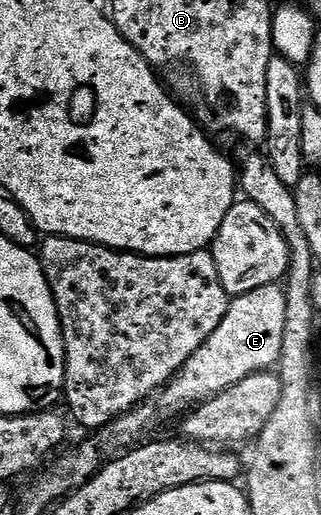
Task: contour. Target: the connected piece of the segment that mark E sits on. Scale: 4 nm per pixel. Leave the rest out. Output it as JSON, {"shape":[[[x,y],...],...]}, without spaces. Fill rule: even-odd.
{"shape":[[[280,285],[255,288],[255,292],[236,295],[230,301],[227,316],[223,316],[219,328],[215,328],[215,332],[211,332],[207,341],[193,353],[191,360],[187,360],[187,364],[183,364],[181,371],[156,395],[158,412],[173,414],[176,410],[188,411],[190,408],[206,402],[209,398],[214,398],[219,392],[239,384],[239,380],[247,380],[247,376],[272,371],[281,361],[283,324],[287,324],[287,300],[284,289]]]}

